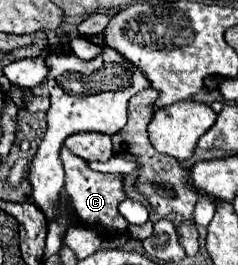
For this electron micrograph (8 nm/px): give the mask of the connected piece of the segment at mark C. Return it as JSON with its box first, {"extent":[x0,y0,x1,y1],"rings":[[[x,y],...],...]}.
{"extent":[60,149,128,233],"rings":[[[62,149],[60,161],[64,165],[64,187],[74,201],[74,217],[78,223],[98,225],[106,231],[122,233],[128,229],[128,221],[118,213],[118,205],[126,199],[122,191],[122,177],[120,175],[102,175],[92,171],[84,159],[76,157],[68,149]]]}

